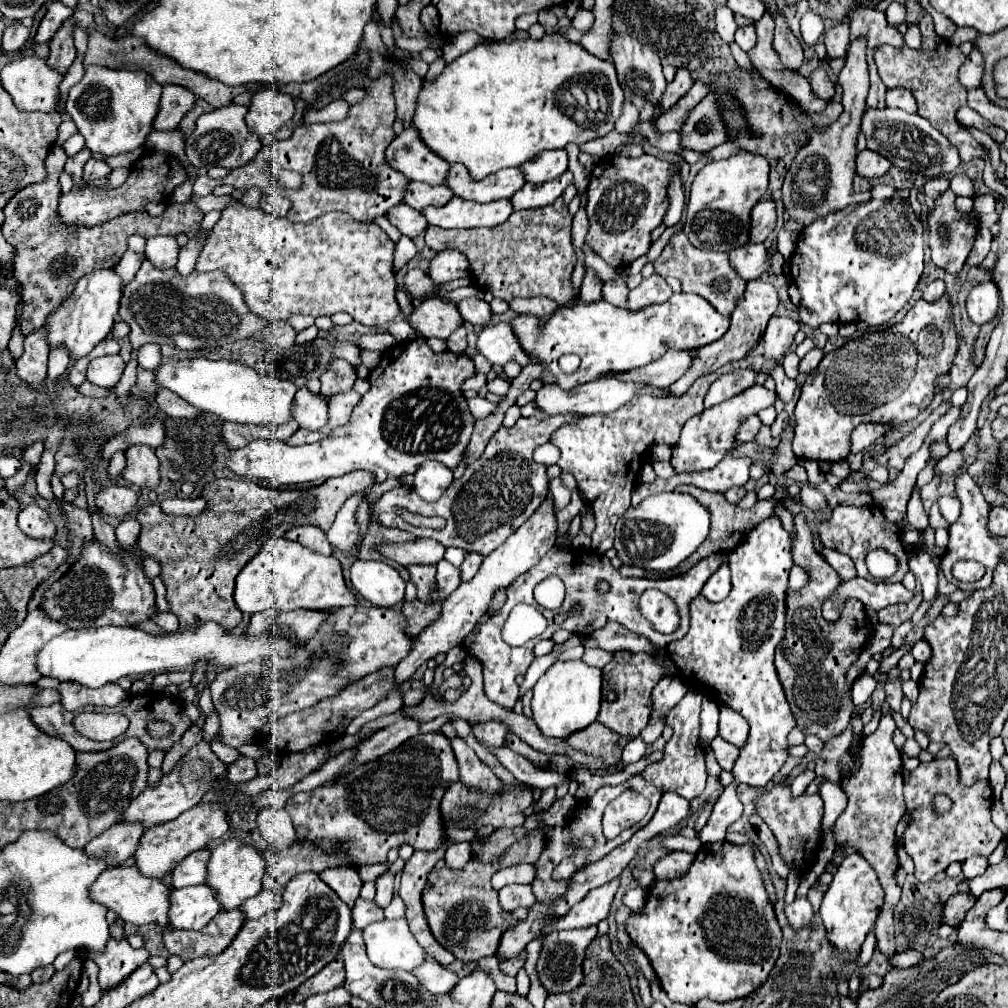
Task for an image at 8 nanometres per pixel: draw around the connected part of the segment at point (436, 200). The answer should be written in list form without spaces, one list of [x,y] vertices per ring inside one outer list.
[[[411,182],[407,186],[405,198],[403,202],[415,210],[423,210],[427,206],[443,206],[451,200],[451,192],[447,192],[447,188],[443,186],[429,186],[429,184],[419,184],[419,182]]]

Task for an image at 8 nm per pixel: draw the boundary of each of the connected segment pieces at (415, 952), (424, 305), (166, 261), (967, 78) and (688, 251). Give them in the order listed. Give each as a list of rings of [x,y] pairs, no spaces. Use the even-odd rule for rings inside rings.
[[[401,918],[401,920],[379,920],[379,922],[365,926],[363,928],[363,940],[365,940],[369,960],[379,968],[387,968],[387,970],[401,968],[401,970],[411,972],[413,968],[417,968],[425,960],[425,952],[423,952],[423,948],[419,948],[415,938],[411,936],[405,918]]]
[[[429,298],[429,300],[423,300],[413,310],[413,314],[409,316],[409,324],[423,338],[435,336],[435,338],[447,340],[449,334],[463,324],[463,318],[459,318],[455,304]]]
[[[155,236],[147,240],[145,256],[159,270],[173,268],[177,264],[177,252],[179,252],[179,246],[173,236]]]
[[[973,48],[973,52],[967,56],[967,60],[963,62],[963,66],[959,68],[959,74],[957,74],[959,84],[965,86],[967,90],[979,88],[979,76],[983,74],[983,68],[979,68],[979,64],[983,64],[983,58]]]
[[[677,232],[669,238],[669,242],[665,244],[661,256],[653,262],[653,266],[661,278],[667,278],[667,276],[677,278],[683,286],[683,292],[695,292],[695,294],[703,296],[713,308],[717,308],[727,318],[735,310],[735,300],[739,300],[739,296],[743,296],[745,280],[731,268],[727,254],[695,248],[683,232]]]

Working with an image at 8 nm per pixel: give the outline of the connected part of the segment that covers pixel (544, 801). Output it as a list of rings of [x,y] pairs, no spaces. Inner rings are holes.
[[[549,787],[543,790],[538,801],[534,802],[535,813],[541,813],[548,810],[556,801],[556,788]]]

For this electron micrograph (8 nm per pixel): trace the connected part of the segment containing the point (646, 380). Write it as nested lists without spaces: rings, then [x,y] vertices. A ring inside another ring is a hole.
[[[691,350],[687,352],[667,352],[665,356],[661,356],[659,360],[647,364],[645,368],[639,370],[631,370],[631,372],[609,372],[607,376],[613,376],[617,380],[631,380],[631,382],[639,382],[645,384],[649,388],[669,388],[675,380],[679,380],[679,376],[683,376],[683,372],[687,370],[691,358]]]

